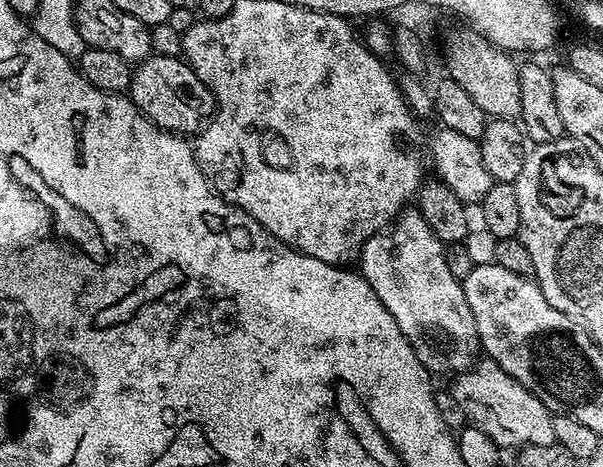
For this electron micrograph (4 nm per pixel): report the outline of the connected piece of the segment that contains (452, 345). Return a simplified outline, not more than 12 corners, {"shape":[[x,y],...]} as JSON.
{"shape":[[419,209],[367,238],[358,273],[432,376],[482,350],[447,245]]}

